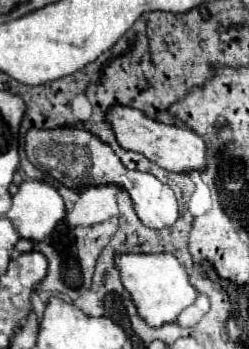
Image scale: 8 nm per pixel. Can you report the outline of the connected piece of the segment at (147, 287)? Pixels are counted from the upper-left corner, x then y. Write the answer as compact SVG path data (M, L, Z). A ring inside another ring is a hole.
M116 253L114 265L120 273L122 285L132 295L142 321L150 327L160 327L164 323L176 321L176 317L196 301L198 291L188 283L186 269L170 253L146 255L146 253Z

